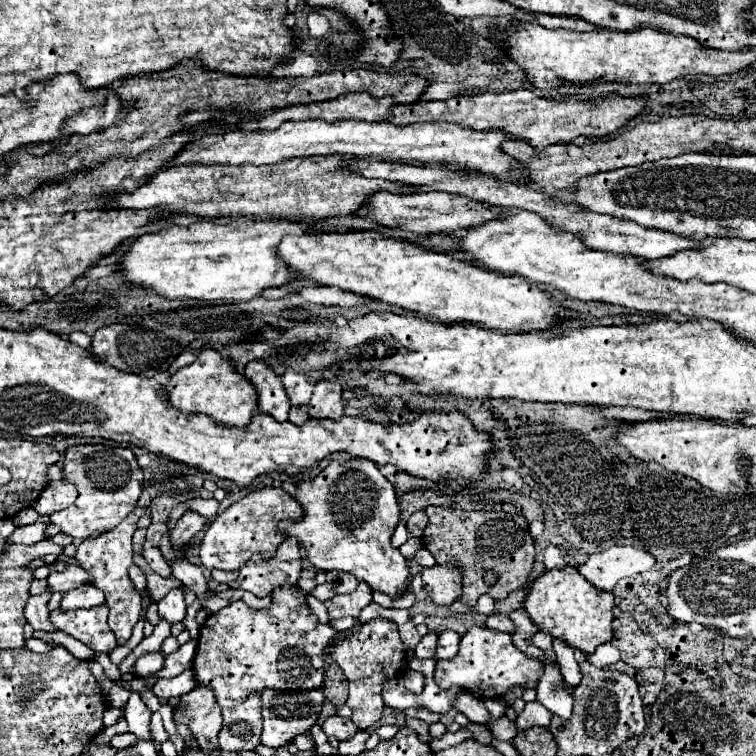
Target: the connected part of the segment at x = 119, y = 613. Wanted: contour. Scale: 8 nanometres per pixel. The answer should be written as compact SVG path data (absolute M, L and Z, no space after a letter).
M136 507L112 531L100 535L96 539L86 539L84 543L80 543L78 553L76 553L76 561L94 577L94 585L106 593L106 605L108 605L108 611L110 611L108 625L110 625L112 633L116 635L118 645L124 645L130 639L132 627L140 619L140 599L142 597L134 587L130 589L132 583L128 579L128 567L132 565L132 555L134 555L134 551L132 551L132 535L134 535L136 523L138 523L138 519L142 515L144 515L144 509Z

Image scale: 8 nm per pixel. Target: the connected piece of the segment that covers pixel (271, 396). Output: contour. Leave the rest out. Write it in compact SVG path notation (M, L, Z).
M250 361L244 375L258 389L258 409L276 421L286 421L290 403L280 377L264 361Z

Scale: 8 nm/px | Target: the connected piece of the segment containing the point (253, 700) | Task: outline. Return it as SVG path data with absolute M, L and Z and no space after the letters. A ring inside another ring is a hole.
M252 693L244 703L222 709L224 727L218 735L220 749L224 751L254 751L262 735L262 701L260 693Z

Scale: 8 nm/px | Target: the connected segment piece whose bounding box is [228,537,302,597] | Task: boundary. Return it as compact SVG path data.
M288 537L272 559L254 555L240 571L238 577L228 583L230 589L244 589L256 597L270 595L280 585L296 585L302 571L300 545L294 537Z

